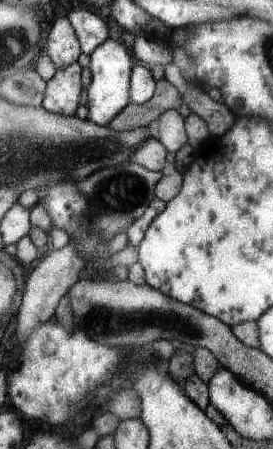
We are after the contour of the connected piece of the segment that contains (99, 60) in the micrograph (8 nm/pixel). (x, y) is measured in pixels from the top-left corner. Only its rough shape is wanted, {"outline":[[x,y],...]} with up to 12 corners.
{"outline":[[110,38],[89,56],[84,120],[107,126],[128,106],[132,56]]}

